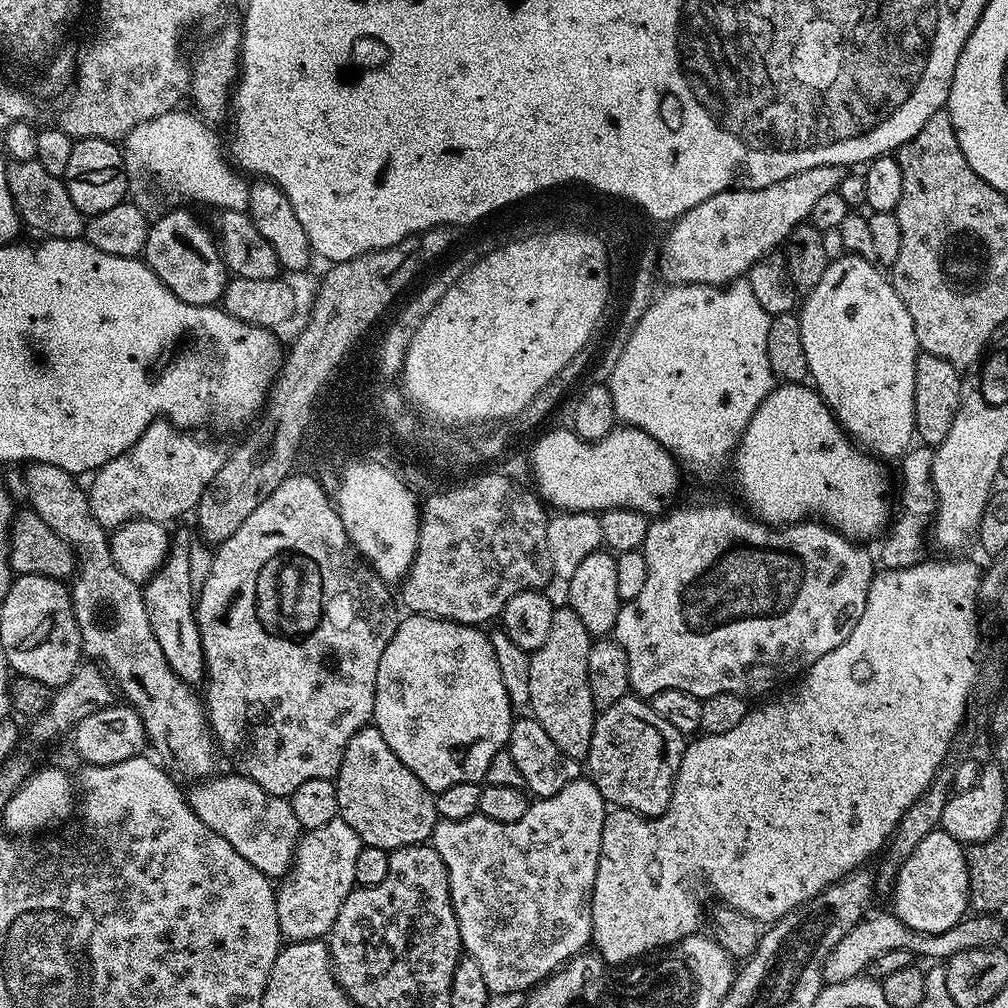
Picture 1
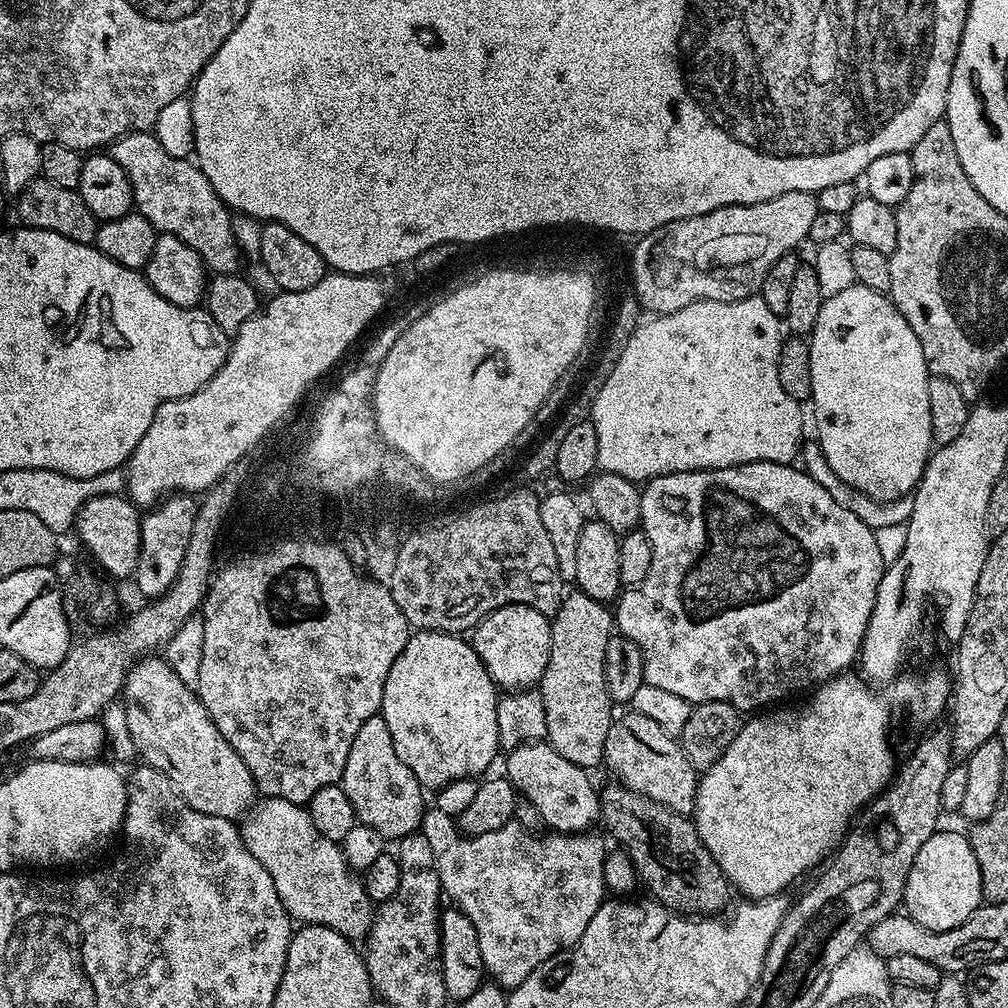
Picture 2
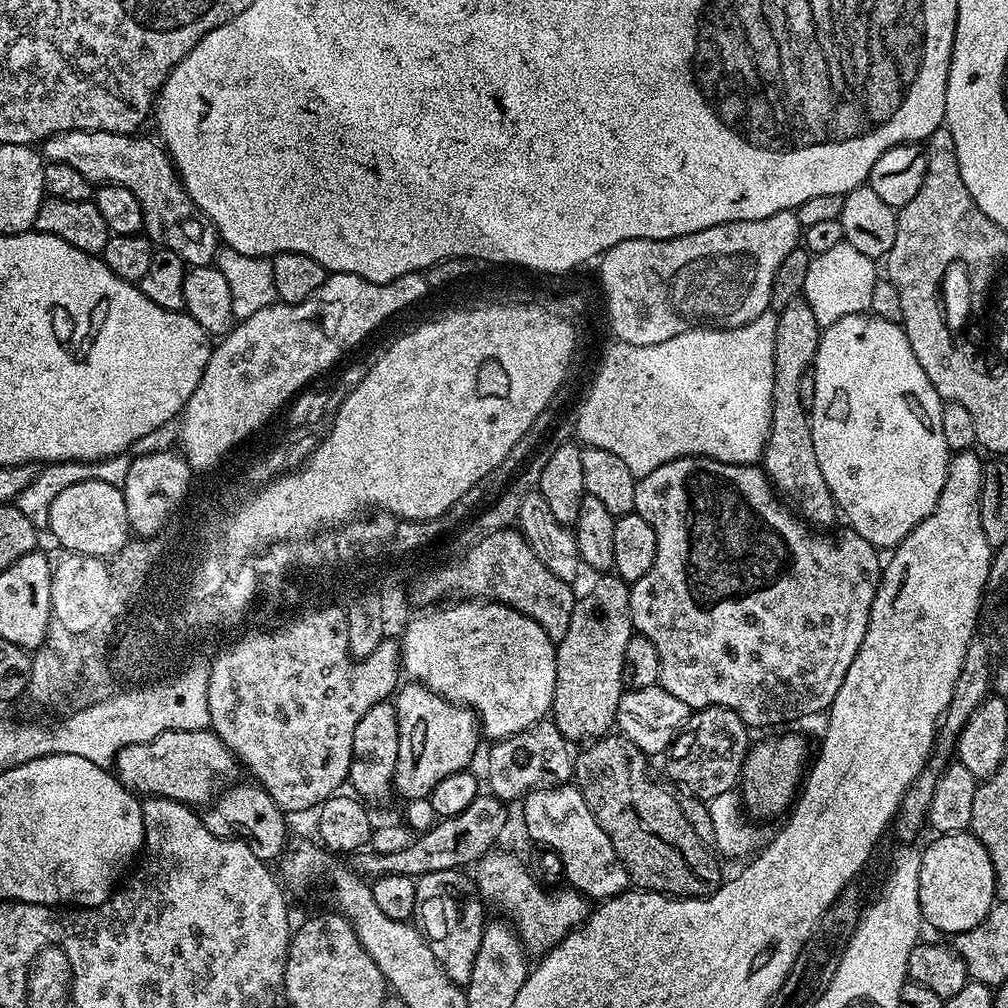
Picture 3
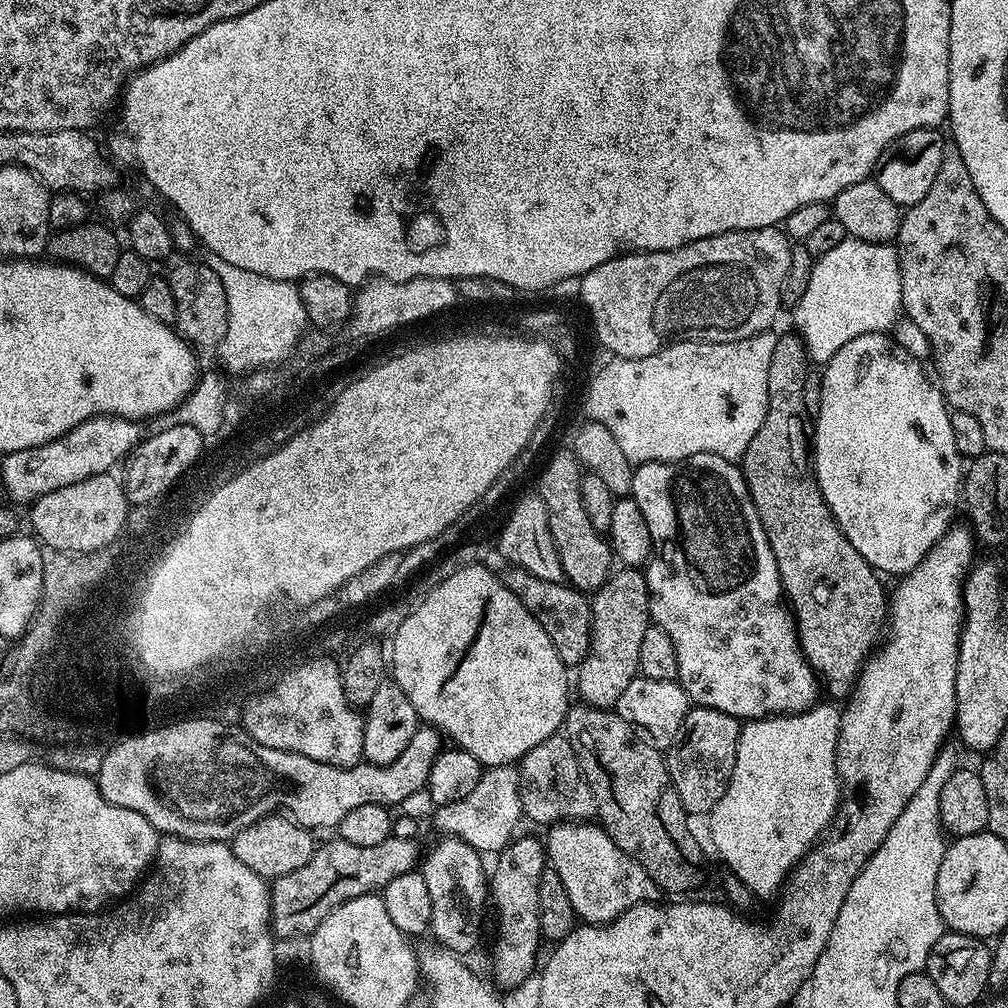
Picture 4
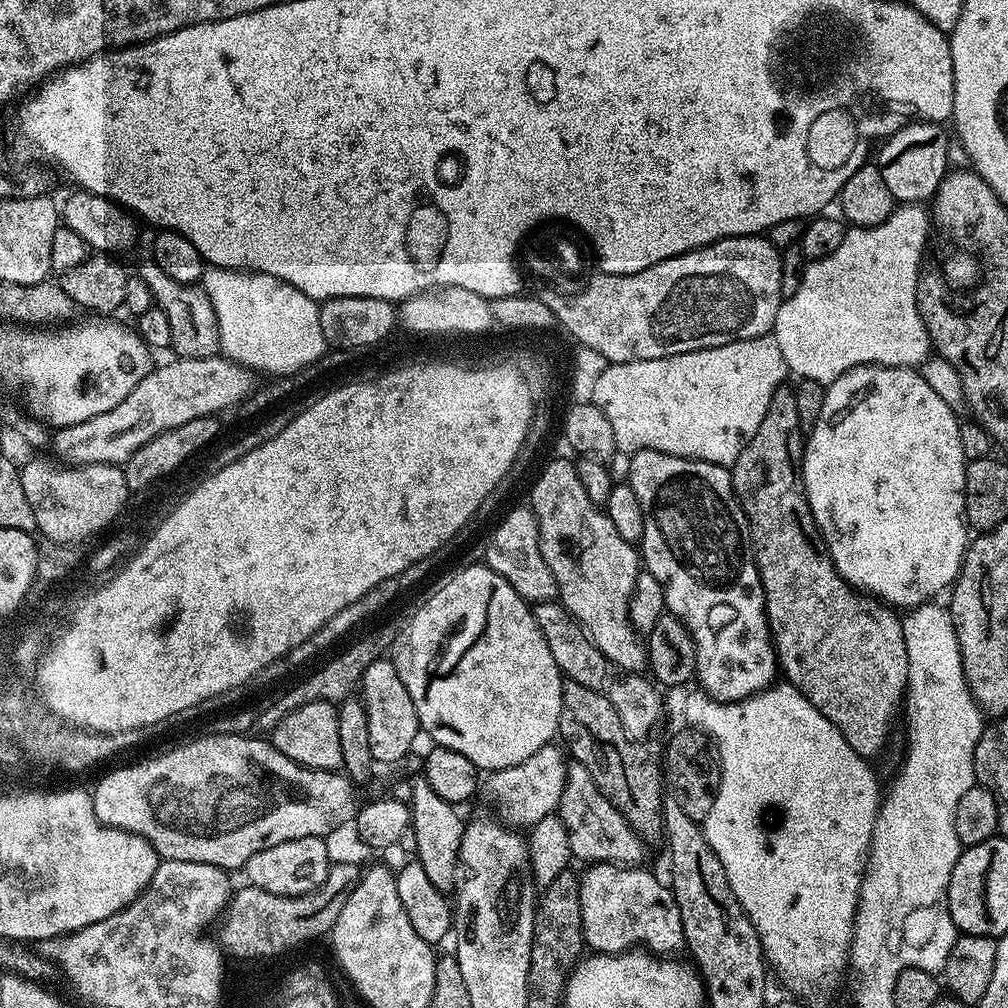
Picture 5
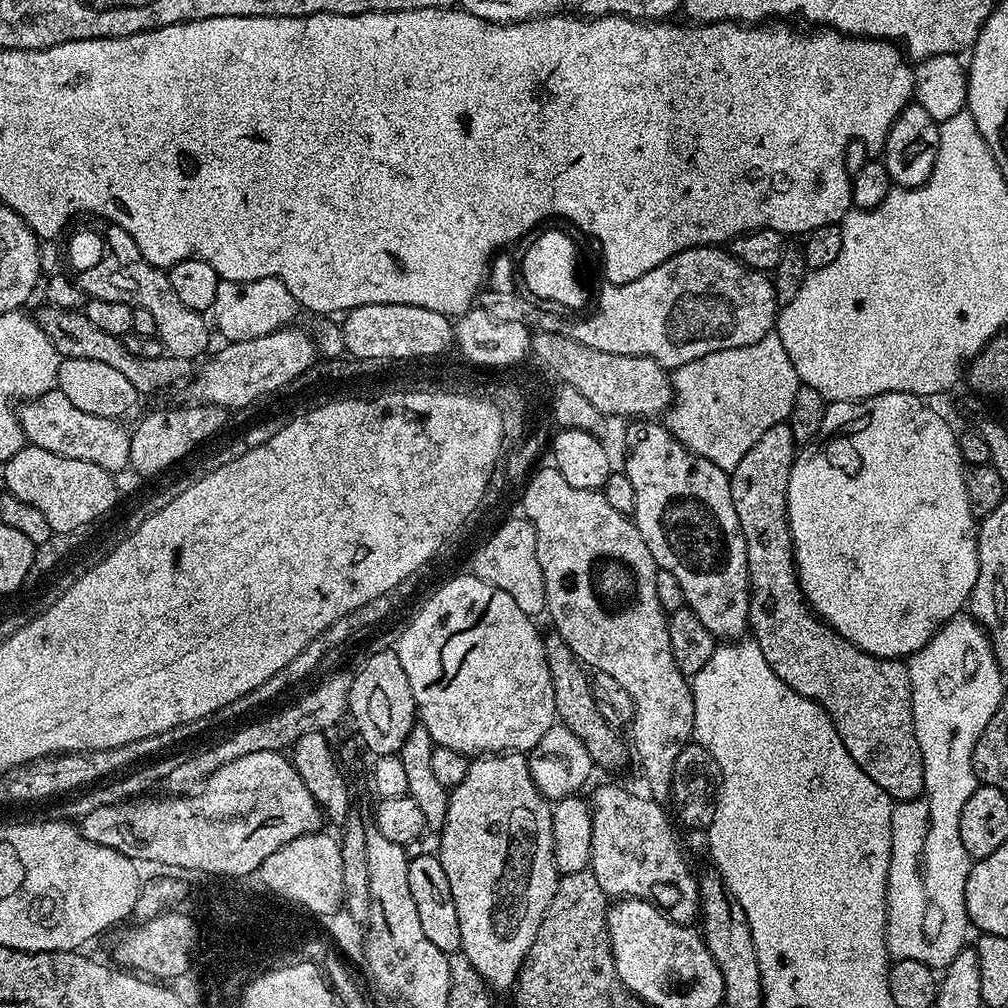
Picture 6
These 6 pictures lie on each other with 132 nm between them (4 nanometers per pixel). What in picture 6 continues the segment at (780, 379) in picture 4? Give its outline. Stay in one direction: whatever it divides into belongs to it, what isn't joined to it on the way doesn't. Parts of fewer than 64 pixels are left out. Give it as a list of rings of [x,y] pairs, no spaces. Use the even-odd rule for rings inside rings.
[[[787,422],[776,424],[772,429],[768,429],[762,434],[758,442],[754,443],[754,446],[751,446],[750,450],[746,452],[746,456],[742,458],[737,468],[730,472],[734,514],[738,514],[738,526],[744,535],[746,558],[748,559],[748,587],[750,589],[748,593],[748,627],[755,639],[756,645],[762,650],[762,658],[766,658],[766,662],[770,662],[770,670],[774,670],[774,674],[778,674],[778,678],[782,678],[782,682],[786,682],[786,686],[790,686],[790,690],[810,698],[828,713],[829,718],[831,718],[838,730],[838,738],[842,738],[842,746],[846,746],[850,758],[854,758],[854,762],[858,762],[858,766],[871,778],[873,785],[877,789],[880,787],[886,795],[893,796],[893,801],[896,802],[917,799],[924,787],[924,767],[922,766],[922,750],[914,730],[912,683],[910,682],[907,663],[903,659],[887,660],[886,658],[871,656],[862,651],[858,646],[851,644],[846,638],[842,638],[842,634],[835,632],[827,622],[821,620],[808,607],[808,602],[804,598],[804,592],[800,589],[800,581],[796,578],[796,558],[792,554],[792,535],[788,525],[788,487],[790,486],[790,470],[792,469],[792,464],[796,461],[797,451],[798,446],[794,442],[794,434],[790,434],[790,426]]]

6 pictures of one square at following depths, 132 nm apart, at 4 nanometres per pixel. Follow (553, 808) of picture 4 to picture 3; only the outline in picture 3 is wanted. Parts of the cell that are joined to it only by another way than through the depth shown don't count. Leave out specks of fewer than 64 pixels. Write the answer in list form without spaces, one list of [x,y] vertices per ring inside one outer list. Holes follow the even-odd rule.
[[[545,718],[533,728],[522,730],[518,734],[506,737],[505,740],[495,741],[488,752],[488,780],[486,776],[486,788],[493,796],[505,802],[519,801],[536,791],[537,788],[555,788],[561,784],[567,784],[574,776],[574,756],[568,753],[570,742],[556,729],[551,719]]]

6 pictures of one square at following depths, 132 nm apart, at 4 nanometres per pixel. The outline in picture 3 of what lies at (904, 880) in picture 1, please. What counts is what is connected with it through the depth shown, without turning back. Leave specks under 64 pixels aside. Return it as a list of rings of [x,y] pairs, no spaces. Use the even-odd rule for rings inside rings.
[[[971,831],[955,832],[949,836],[937,835],[936,841],[927,849],[923,849],[920,857],[920,873],[918,874],[918,902],[920,914],[925,925],[937,928],[940,932],[965,932],[986,918],[986,914],[997,903],[996,883],[994,882],[994,866],[990,862],[990,854],[973,836]]]

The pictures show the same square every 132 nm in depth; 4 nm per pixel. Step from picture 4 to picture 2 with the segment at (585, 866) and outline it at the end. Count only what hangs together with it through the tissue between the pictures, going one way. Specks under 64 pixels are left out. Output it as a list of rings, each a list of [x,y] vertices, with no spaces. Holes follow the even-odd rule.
[[[546,742],[523,744],[507,753],[507,780],[515,786],[517,793],[524,796],[536,807],[536,812],[549,824],[556,834],[576,834],[593,827],[592,823],[601,819],[600,797],[597,789],[592,789],[592,780],[587,771],[574,762],[566,762],[558,750]]]

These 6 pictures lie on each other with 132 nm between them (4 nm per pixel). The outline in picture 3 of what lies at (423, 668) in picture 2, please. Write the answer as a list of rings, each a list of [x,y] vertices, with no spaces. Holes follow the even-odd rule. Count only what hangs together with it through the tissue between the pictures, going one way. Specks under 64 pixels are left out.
[[[419,682],[401,683],[394,703],[398,714],[395,795],[404,796],[405,801],[428,800],[442,778],[450,778],[450,774],[463,772],[471,765],[468,763],[482,741],[482,729],[471,708],[454,704]]]

